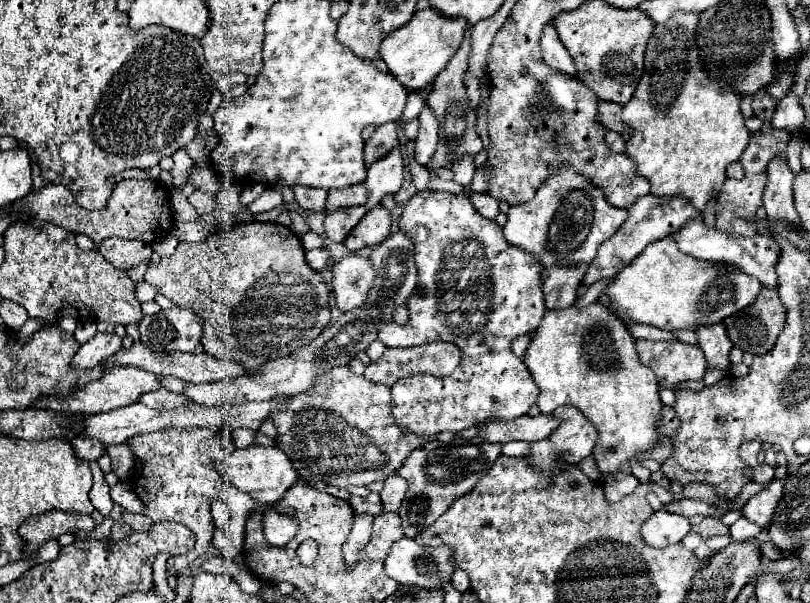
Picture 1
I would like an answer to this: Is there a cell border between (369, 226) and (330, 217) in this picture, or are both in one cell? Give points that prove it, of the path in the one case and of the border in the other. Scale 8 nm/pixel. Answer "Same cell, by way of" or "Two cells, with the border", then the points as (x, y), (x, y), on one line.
Two cells, with the border (343, 243), (346, 240), (347, 234), (351, 232), (353, 228), (355, 228), (355, 226), (361, 221), (361, 218), (363, 218), (363, 216), (368, 211)

